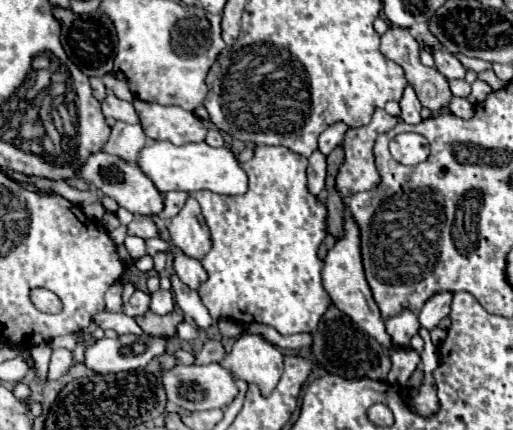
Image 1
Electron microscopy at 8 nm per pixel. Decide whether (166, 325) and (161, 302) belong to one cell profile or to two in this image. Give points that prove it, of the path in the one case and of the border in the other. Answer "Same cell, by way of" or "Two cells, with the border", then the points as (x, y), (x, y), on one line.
Two cells, with the border (149, 309), (152, 312), (154, 312), (154, 314), (160, 316), (168, 315), (170, 314), (170, 312), (174, 311)

